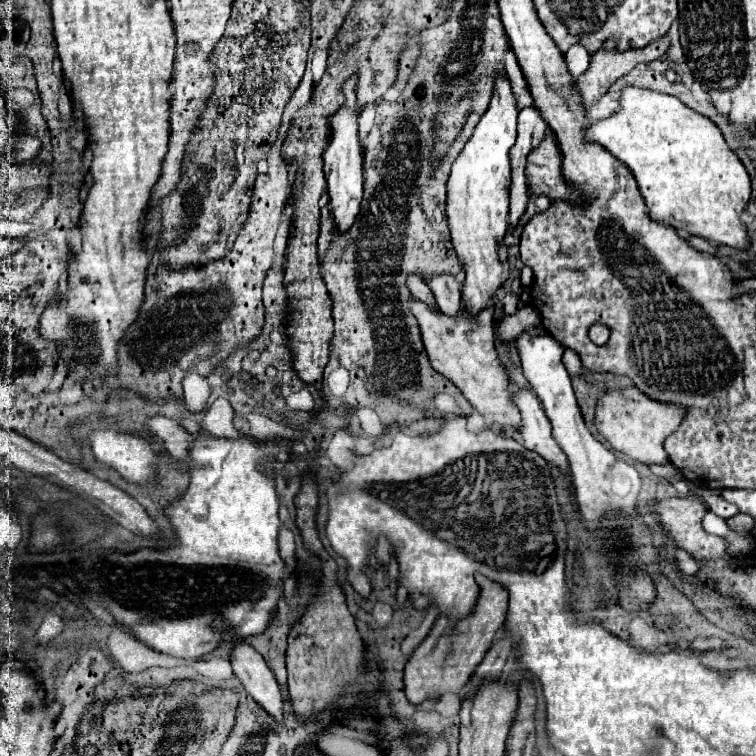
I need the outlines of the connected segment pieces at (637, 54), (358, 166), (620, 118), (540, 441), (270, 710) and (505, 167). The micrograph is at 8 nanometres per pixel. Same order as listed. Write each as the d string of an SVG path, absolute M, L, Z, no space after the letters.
M664 36L664 40L656 40L644 48L636 48L636 50L626 50L626 52L596 52L590 60L588 70L574 82L574 90L576 94L582 98L582 106L586 110L586 116L592 118L590 110L594 106L596 100L600 100L608 86L618 80L620 76L624 76L626 72L630 72L636 64L640 62L652 62L660 56L666 54L670 46L670 38Z
M356 72L344 80L340 92L344 96L344 104L332 114L328 116L330 122L330 138L328 138L328 146L324 150L324 174L326 174L326 190L332 202L332 210L334 210L334 220L340 232L344 232L344 228L352 226L352 220L356 218L358 210L360 210L360 202L362 202L362 184L364 184L364 148L360 144L360 134L358 134L358 102L356 102L356 82L358 76Z
M626 86L620 94L620 100L618 100L618 110L608 116L608 120L596 120L592 122L586 130L584 130L584 138L586 142L594 142L594 144L600 144L602 148L606 148L612 156L616 156L622 164L626 164L630 168L630 172L634 174L636 178L636 184L638 184L638 190L646 202L646 208L648 208L648 216L656 222L662 222L666 226L672 226L676 232L680 232L682 236L684 234L692 234L692 236L700 236L700 238L706 238L708 242L716 242L716 244L726 244L726 246L734 246L734 248L746 248L748 244L748 238L746 238L746 228L742 226L740 222L740 214L744 212L746 204L748 204L748 198L750 198L750 178L748 178L748 172L746 168L742 166L742 162L738 160L738 156L728 148L728 144L724 142L720 130L716 128L716 124L712 120L708 120L706 116L690 110L684 102L680 102L676 96L670 96L670 94L662 94L662 92L654 92L654 90L644 90L644 88L634 88L634 86Z
M518 388L512 394L512 402L520 410L522 424L518 428L518 434L522 438L522 444L534 452L538 452L542 458L546 458L552 466L558 466L568 474L568 460L566 454L560 450L556 440L552 438L550 420L546 418L538 398L528 388Z
M240 644L232 652L232 668L246 694L252 696L276 722L282 722L284 700L280 694L280 686L272 670L266 666L264 658L252 646Z
M496 72L490 104L474 128L474 134L452 164L446 182L446 218L450 238L460 264L466 266L466 282L462 296L468 304L468 314L490 306L490 296L508 278L508 260L504 234L508 228L508 186L510 186L510 148L516 142L518 96L514 94L508 76Z

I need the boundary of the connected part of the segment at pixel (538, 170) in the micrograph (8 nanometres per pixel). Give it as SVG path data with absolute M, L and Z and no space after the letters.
M554 136L542 138L542 142L532 148L526 164L526 182L532 194L546 194L556 200L556 196L568 196L568 184L560 180L562 154L554 142Z

